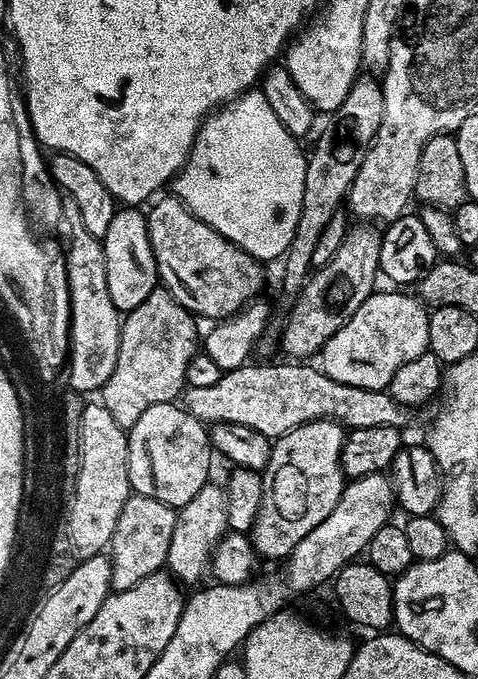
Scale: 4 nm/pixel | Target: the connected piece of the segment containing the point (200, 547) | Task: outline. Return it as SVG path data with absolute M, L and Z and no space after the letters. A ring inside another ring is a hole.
M209 482L205 488L198 490L194 498L190 498L190 502L186 502L186 506L178 509L166 565L167 571L171 572L177 581L196 580L203 572L209 571L216 543L229 531L227 505L223 487L219 483Z

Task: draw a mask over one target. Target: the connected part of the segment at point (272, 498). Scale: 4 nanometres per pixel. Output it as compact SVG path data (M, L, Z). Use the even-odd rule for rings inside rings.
M325 418L308 420L273 443L268 465L262 469L262 502L250 533L257 557L283 561L294 550L294 546L298 546L298 542L302 542L302 538L306 538L306 534L310 534L310 530L314 530L314 526L318 526L318 522L322 522L322 518L334 510L346 483L344 468L340 465L345 435L346 429L341 421Z

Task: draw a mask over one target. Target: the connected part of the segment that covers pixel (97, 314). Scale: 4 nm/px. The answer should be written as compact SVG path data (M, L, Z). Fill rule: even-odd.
M80 219L72 220L72 241L66 244L65 270L68 274L68 300L71 312L70 355L66 361L71 391L99 393L114 374L118 362L118 342L122 314L110 302L106 287L106 262L101 237L90 234Z

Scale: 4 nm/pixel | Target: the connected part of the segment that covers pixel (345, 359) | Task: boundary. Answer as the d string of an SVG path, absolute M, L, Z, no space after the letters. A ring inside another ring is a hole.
M381 290L373 291L371 295L368 296L366 302L362 304L354 312L351 316L349 322L346 322L344 326L342 326L341 330L338 330L337 334L334 334L334 337L327 340L324 344L323 348L320 351L320 359L322 358L322 362L320 362L321 369L327 374L328 377L334 378L335 381L342 382L344 385L352 385L352 386L360 386L362 389L378 389L383 391L387 389L387 386L393 378L394 373L398 370L399 366L404 365L406 362L410 362L413 358L418 358L419 354L422 354L426 351L429 351L429 338L428 338L428 328L429 328L429 309L427 305L424 304L419 297L415 295L408 295L408 294L400 294L398 290L392 290L396 292L380 292Z

